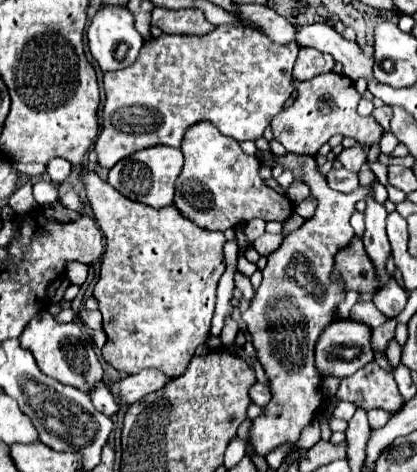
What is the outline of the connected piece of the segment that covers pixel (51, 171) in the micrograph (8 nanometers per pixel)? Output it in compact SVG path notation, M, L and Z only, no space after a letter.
M54 158L54 160L50 160L50 164L46 164L46 172L48 172L50 180L60 182L60 184L70 176L70 170L72 170L72 164L64 158Z

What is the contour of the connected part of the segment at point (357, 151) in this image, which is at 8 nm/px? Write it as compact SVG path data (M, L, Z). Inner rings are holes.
M356 144L356 146L352 146L352 148L344 148L336 158L338 158L338 162L340 162L346 170L358 172L360 166L364 164L364 160L366 160L366 150L364 150L360 144Z

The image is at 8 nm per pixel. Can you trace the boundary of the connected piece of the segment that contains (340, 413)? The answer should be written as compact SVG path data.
M338 402L334 412L332 412L332 416L338 416L342 420L350 420L354 412L356 412L356 404L352 404L352 402Z

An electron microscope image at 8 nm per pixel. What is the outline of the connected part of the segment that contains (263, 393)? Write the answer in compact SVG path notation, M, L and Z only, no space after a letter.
M256 382L256 384L252 384L252 386L250 386L250 400L252 400L254 404L262 406L262 404L266 404L266 402L268 402L268 398L270 398L270 390L268 390L268 386L266 386L266 384Z

